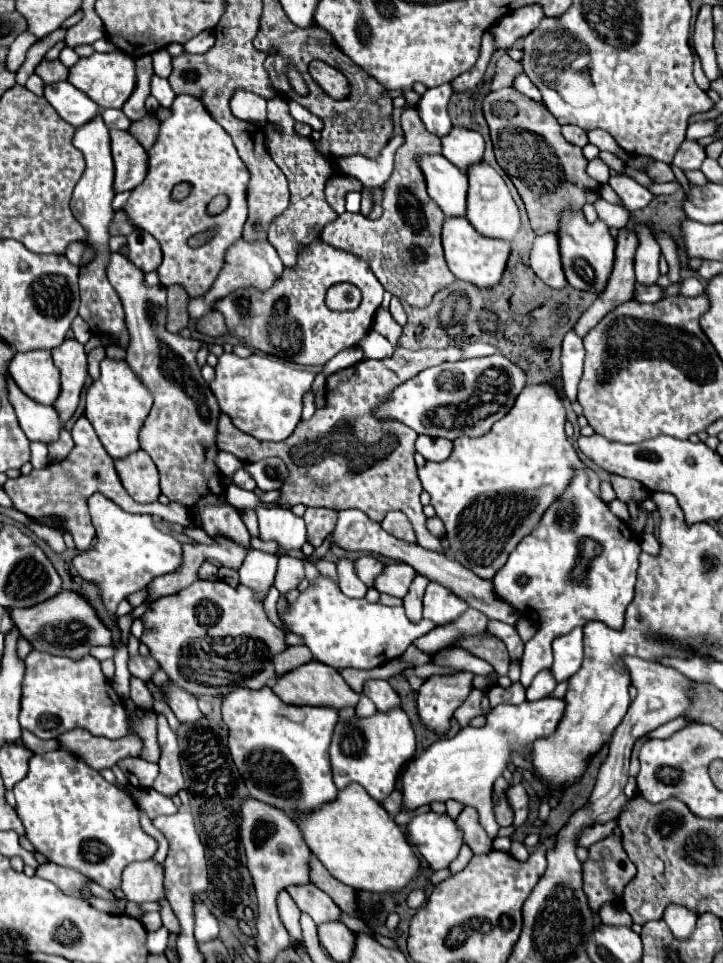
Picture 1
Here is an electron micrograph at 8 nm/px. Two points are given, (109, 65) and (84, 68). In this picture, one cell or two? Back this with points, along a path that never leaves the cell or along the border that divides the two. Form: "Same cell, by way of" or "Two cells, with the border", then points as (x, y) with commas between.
Same cell, by way of (98, 70)

